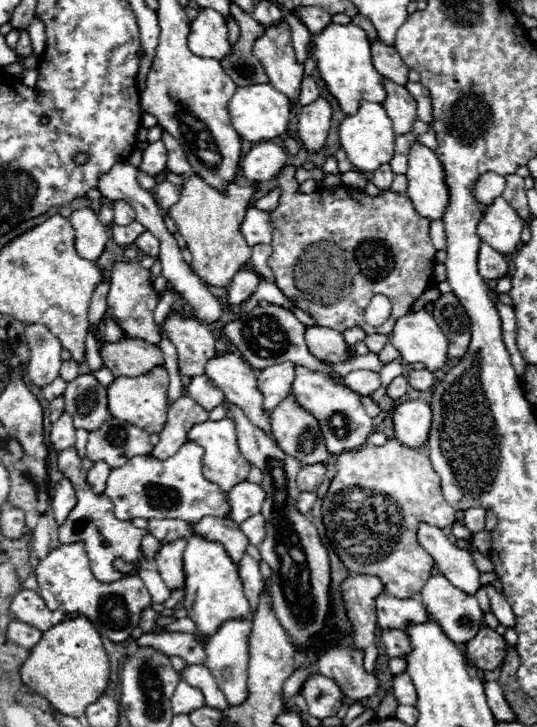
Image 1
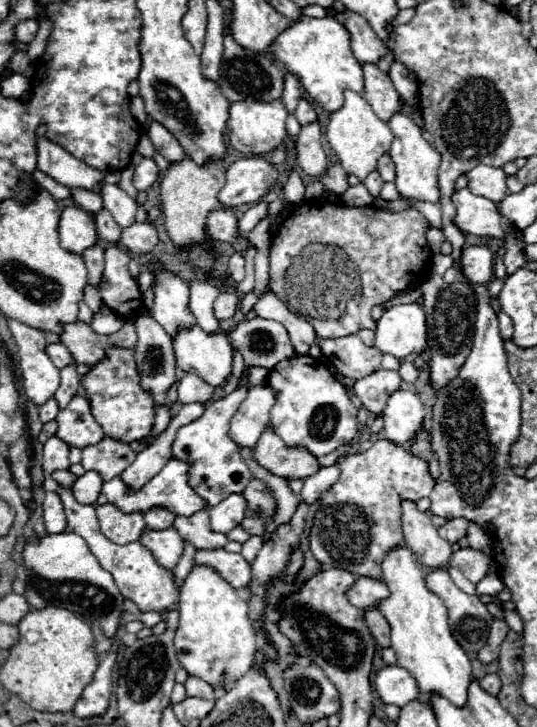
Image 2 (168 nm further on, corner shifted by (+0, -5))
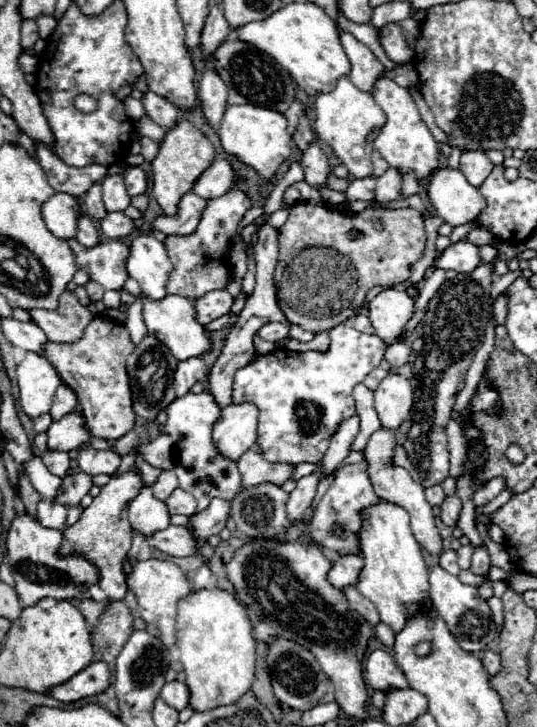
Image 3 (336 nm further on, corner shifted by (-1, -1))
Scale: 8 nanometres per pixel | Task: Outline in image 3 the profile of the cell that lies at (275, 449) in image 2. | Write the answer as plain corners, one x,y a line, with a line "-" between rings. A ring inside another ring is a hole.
253,449
239,457
237,467
241,473
241,487
255,487
259,483
283,485
293,475
293,465
277,465
265,461
261,453

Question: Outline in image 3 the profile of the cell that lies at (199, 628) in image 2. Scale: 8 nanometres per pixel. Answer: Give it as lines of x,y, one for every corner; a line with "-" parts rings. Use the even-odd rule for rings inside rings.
203,589
179,601
177,625
177,649
187,675
189,707
209,711
219,705
237,703
251,689
255,669
255,639
245,607
229,591

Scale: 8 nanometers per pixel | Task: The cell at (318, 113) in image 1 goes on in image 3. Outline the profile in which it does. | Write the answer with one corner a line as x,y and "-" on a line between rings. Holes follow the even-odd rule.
317,143
309,145
309,149
301,155
301,167
305,171
305,183
309,183
313,189
325,189
327,187
329,161

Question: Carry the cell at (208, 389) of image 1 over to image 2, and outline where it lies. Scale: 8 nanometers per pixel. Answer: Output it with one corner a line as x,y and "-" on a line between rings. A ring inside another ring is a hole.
186,373
178,383
178,401
180,403
208,403
214,395
214,387
206,381
200,381
194,373

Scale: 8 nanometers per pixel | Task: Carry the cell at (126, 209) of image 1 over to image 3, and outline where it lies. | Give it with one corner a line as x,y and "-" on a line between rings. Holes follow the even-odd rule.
119,173
107,175
101,185
103,185
101,187
103,189
103,203
105,203
107,211
125,211
131,205
131,197
125,191
123,175
119,175

